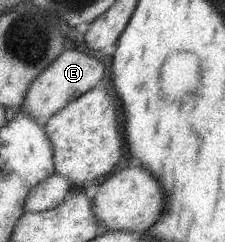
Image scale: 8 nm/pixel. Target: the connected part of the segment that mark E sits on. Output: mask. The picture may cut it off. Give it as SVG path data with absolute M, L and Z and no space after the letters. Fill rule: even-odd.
M65 49L59 58L49 68L45 68L45 72L31 84L30 92L27 92L20 111L40 122L46 121L62 108L97 87L105 78L105 70L107 68L99 58L81 50Z

